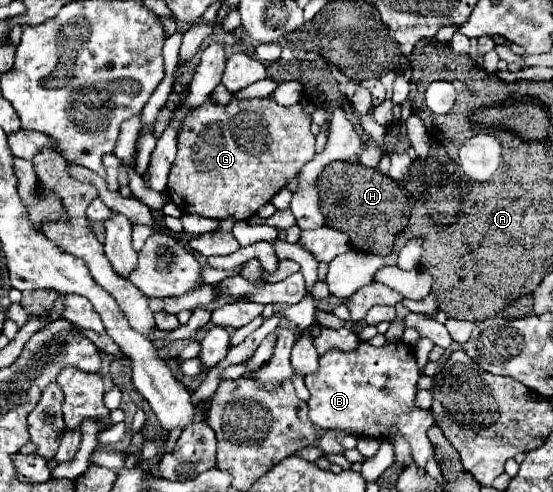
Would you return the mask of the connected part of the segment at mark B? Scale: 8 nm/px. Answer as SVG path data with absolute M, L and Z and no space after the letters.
M402 340L388 342L382 348L374 348L368 342L360 342L358 350L350 354L340 354L338 350L330 350L324 356L320 356L318 374L310 374L310 378L304 380L310 390L308 416L314 426L320 426L326 430L340 428L344 432L350 432L356 436L370 436L370 438L386 438L392 428L398 428L400 434L410 442L414 462L424 472L426 460L434 456L434 444L428 440L428 428L434 426L434 418L430 410L420 410L414 406L414 396L416 396L414 376L420 376L420 368L418 368L414 350L406 346Z

